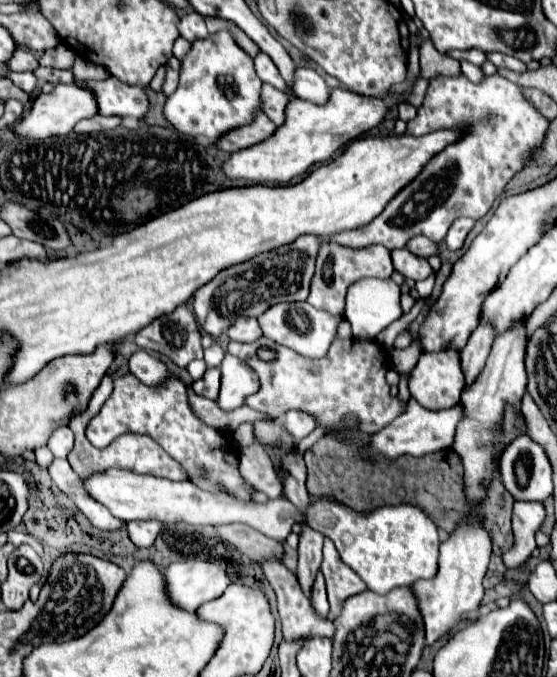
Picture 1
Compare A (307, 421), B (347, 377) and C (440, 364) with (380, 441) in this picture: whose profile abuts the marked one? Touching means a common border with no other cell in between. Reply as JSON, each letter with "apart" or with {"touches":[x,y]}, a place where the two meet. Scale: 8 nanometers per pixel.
{"A":"apart","B":{"touches":[392,420]},"C":{"touches":[432,409]}}

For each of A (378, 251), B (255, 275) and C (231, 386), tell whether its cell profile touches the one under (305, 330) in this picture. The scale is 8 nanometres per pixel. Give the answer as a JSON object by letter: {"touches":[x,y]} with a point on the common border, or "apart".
{"A":{"touches":[323,309]},"B":{"touches":[272,306]},"C":"apart"}

